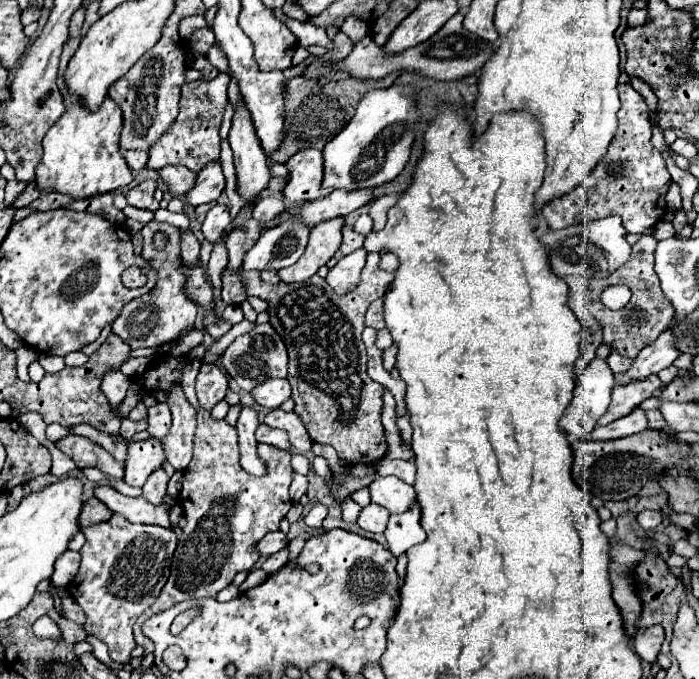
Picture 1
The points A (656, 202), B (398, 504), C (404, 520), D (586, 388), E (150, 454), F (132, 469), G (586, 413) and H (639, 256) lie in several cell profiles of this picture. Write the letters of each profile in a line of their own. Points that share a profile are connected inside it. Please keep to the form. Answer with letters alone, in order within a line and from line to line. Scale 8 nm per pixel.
A
B
C
D G
E F
H

